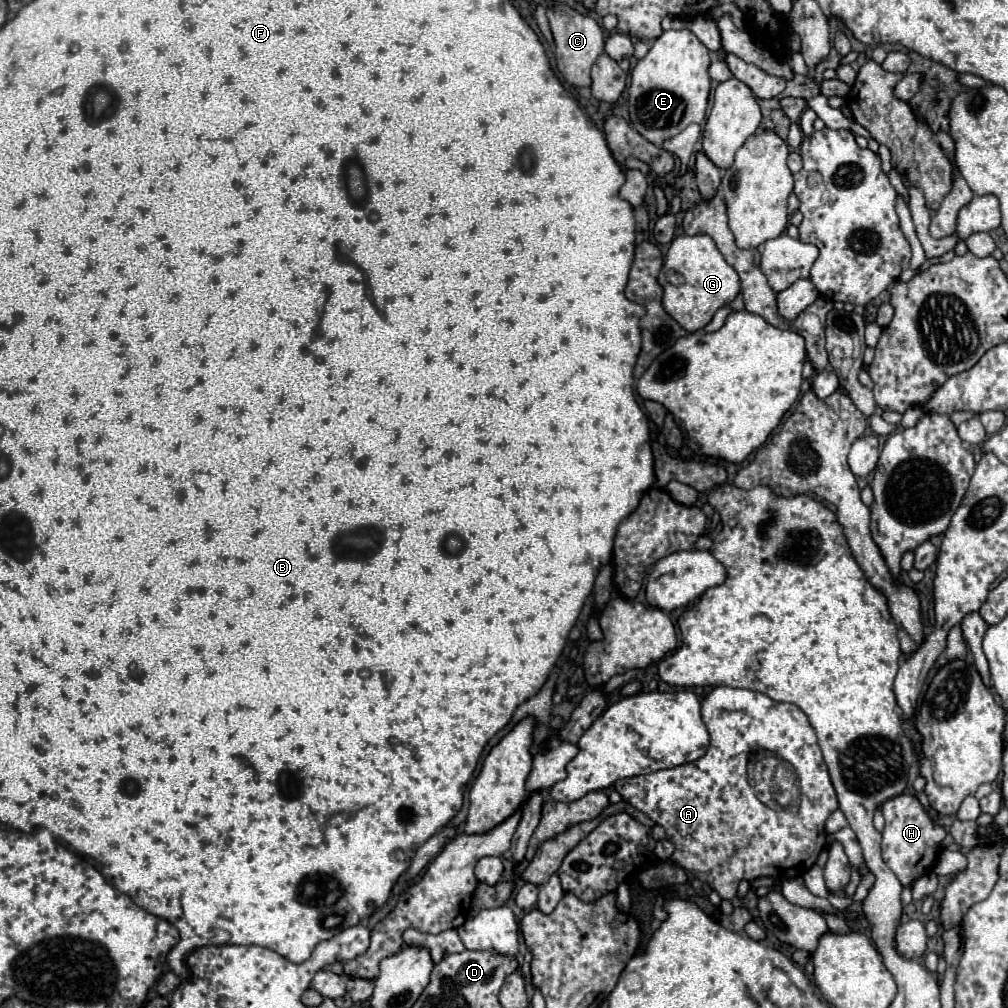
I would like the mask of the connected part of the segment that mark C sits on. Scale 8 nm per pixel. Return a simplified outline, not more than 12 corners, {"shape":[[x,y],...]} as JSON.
{"shape":[[548,8],[556,68],[576,88],[604,52],[592,16]]}

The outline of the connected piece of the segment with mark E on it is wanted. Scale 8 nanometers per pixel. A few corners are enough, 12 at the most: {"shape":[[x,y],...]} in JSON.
{"shape":[[666,30],[632,70],[630,122],[662,146],[700,124],[710,50]]}

